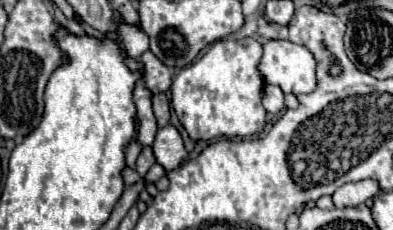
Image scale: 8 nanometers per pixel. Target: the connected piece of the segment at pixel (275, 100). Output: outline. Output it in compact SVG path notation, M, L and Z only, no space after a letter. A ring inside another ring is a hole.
M265 85L265 91L263 91L263 107L269 111L269 113L277 113L281 111L285 105L283 105L283 91L275 85Z

